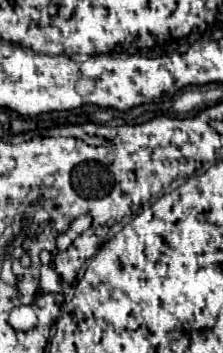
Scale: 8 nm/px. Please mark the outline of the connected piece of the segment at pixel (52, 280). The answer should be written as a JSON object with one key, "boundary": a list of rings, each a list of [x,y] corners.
{"boundary":[[[46,250],[40,254],[41,268],[39,283],[42,292],[62,292],[62,282],[60,282],[60,274],[54,270],[54,256]]]}

